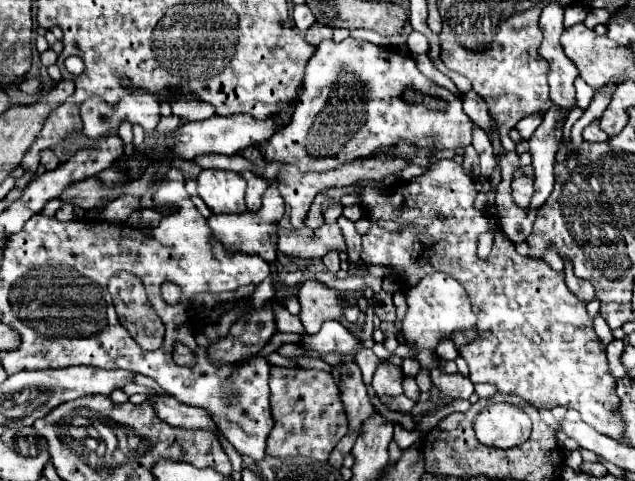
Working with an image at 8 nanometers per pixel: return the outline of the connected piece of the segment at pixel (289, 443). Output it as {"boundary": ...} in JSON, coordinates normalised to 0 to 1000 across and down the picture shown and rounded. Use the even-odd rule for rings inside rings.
{"boundary":[[[425,761],[425,844],[431,890],[419,911],[419,948],[485,948],[517,956],[532,915],[548,898],[548,869],[520,773]]]}

